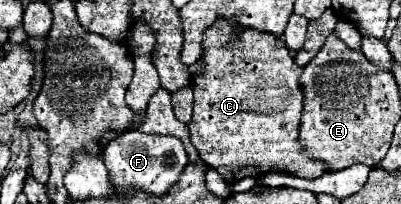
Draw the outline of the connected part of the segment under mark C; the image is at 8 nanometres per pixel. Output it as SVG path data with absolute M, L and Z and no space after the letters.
M231 18L215 20L205 32L201 42L203 54L199 62L203 70L191 78L191 90L195 96L193 102L193 118L189 122L191 144L201 154L201 160L215 168L227 182L235 184L247 176L263 176L271 168L283 168L295 176L315 178L323 174L327 168L313 158L303 154L303 148L297 142L299 136L299 120L303 110L303 92L299 86L299 64L295 64L287 46L275 36L267 32L259 32L255 28L237 28L237 22Z

